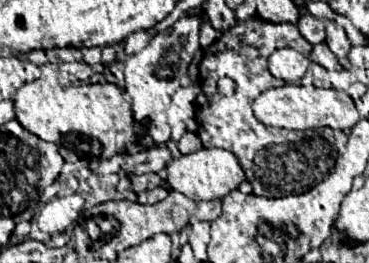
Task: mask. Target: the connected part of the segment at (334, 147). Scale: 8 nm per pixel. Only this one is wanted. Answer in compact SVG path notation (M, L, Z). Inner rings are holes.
M259 17L239 21L235 27L217 35L217 39L203 51L201 61L201 93L195 99L195 123L197 135L203 147L221 147L231 151L251 185L253 195L259 197L283 197L293 193L305 193L321 183L333 169L339 151L345 147L347 137L343 131L333 129L309 129L309 131L287 131L279 127L267 127L255 119L263 115L263 103L259 101L263 91L269 87L283 85L267 69L267 57L279 49L291 47L309 57L311 45L299 35L295 25L269 23ZM247 63L253 63L249 67ZM231 77L237 85L235 93L225 97L217 93L217 79ZM255 103L255 111L251 105Z

